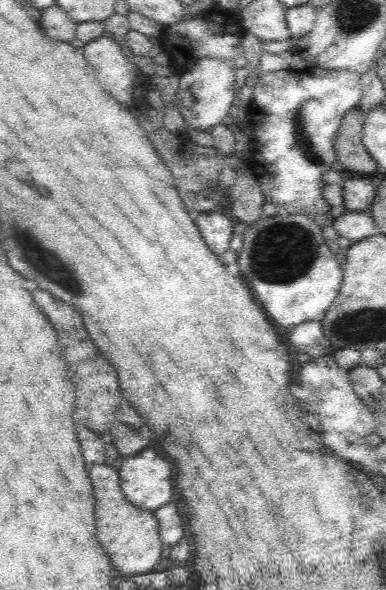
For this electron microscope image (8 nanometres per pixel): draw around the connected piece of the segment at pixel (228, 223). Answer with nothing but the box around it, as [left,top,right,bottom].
[196,211,234,256]

